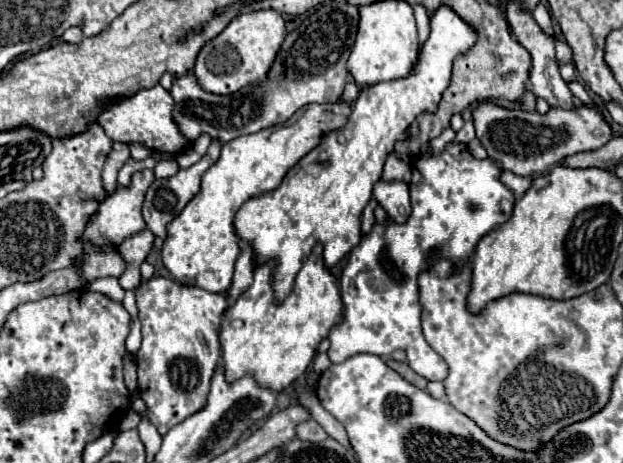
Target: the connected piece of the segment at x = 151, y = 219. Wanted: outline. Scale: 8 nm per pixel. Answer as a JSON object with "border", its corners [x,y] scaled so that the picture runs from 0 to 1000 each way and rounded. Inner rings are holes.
{"border":[[[345,296],[339,300],[339,317],[335,317],[335,330],[313,356],[307,356],[303,365],[291,365],[284,369],[278,382],[271,387],[252,387],[242,395],[242,404],[236,408],[236,421],[233,421],[233,434],[230,434],[230,473],[236,482],[236,490],[258,516],[268,512],[268,486],[297,451],[297,443],[303,438],[303,430],[310,430],[319,413],[319,395],[323,395],[323,378],[348,348],[352,339],[352,322],[355,322],[355,305]]]}

